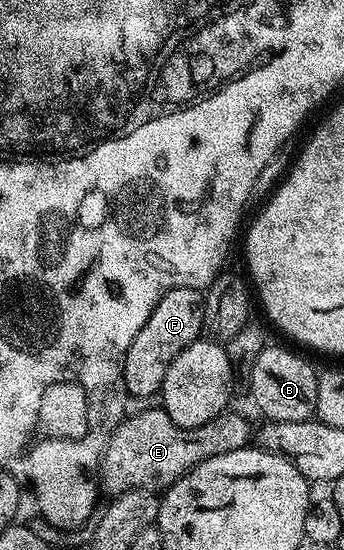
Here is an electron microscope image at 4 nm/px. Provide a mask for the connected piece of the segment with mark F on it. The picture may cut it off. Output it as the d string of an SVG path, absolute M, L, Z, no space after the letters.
M173 289L157 301L153 313L149 313L149 321L141 325L141 333L133 337L133 345L125 353L123 380L130 397L153 397L163 390L165 373L169 373L169 365L177 361L177 357L189 345L193 345L204 334L203 300L204 292L200 289Z

